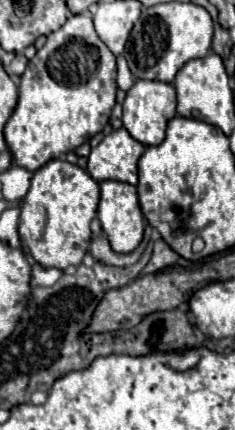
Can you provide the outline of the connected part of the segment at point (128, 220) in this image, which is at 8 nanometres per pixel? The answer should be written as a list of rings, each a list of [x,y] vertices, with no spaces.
[[[106,180],[100,184],[100,204],[98,204],[98,218],[102,222],[104,236],[108,238],[112,250],[116,254],[130,254],[134,252],[142,238],[144,238],[144,216],[138,202],[136,186],[116,180]]]

